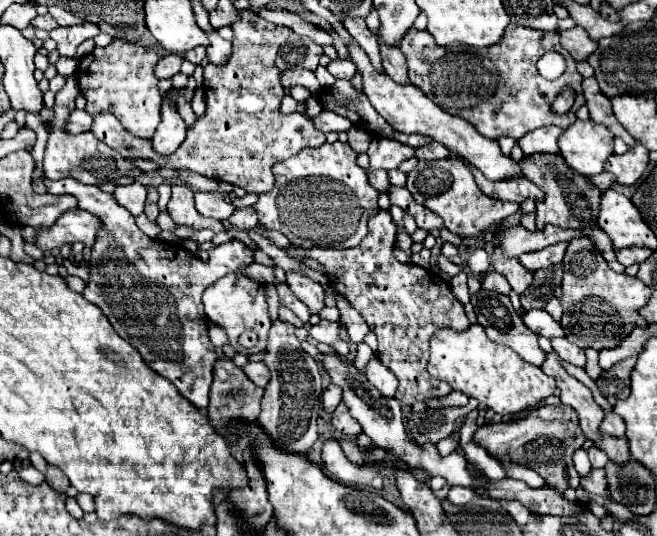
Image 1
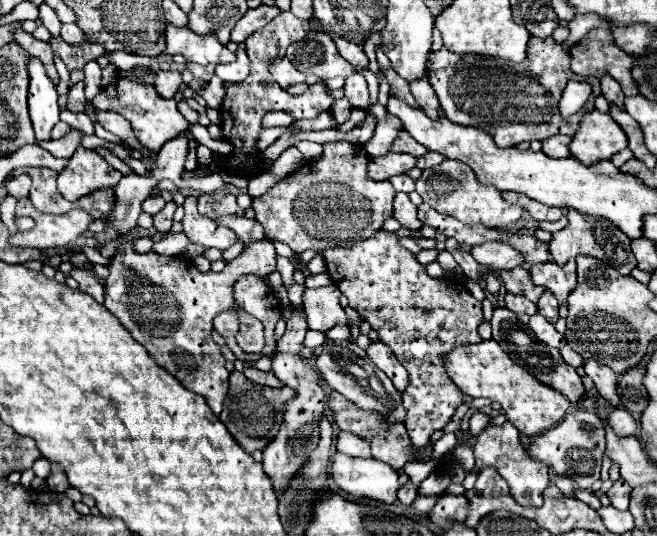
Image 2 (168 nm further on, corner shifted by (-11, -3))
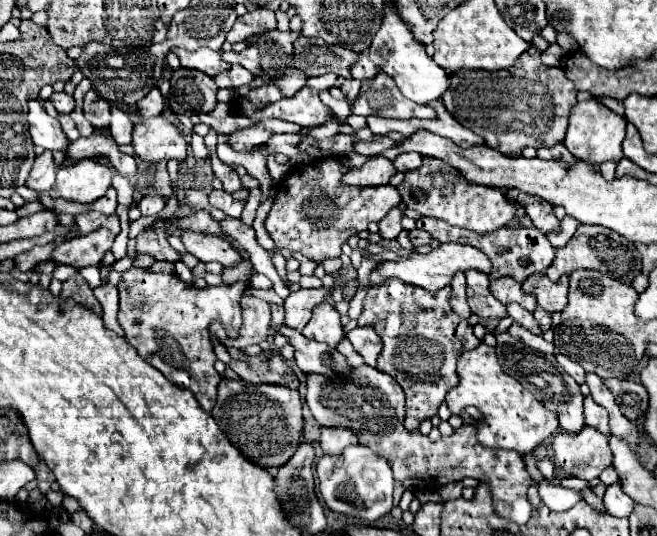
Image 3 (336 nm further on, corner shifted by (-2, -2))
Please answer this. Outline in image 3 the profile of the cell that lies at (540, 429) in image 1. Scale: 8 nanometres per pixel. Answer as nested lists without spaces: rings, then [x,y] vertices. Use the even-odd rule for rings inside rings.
[[[585,426],[583,432],[577,434],[557,432],[551,440],[553,464],[567,476],[593,480],[611,466],[611,450],[607,448],[607,442],[609,438],[591,426]]]

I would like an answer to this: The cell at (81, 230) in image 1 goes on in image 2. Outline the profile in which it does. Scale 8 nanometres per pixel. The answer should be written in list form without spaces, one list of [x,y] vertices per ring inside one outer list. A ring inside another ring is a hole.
[[[28,198],[18,200],[15,214],[29,216],[36,221],[36,225],[30,231],[18,231],[10,235],[10,245],[18,249],[26,249],[26,247],[44,249],[52,245],[64,247],[76,237],[80,237],[92,223],[92,217],[84,209],[72,209],[66,215],[46,215],[36,211]]]

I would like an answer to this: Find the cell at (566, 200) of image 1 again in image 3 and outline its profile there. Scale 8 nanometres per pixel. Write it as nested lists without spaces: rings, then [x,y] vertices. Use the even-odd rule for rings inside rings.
[[[581,224],[573,238],[563,246],[555,250],[555,258],[551,266],[547,268],[547,276],[551,280],[559,280],[559,276],[569,274],[577,268],[589,268],[589,270],[599,270],[605,276],[617,278],[625,284],[631,284],[631,280],[641,272],[641,260],[639,252],[635,252],[635,246],[629,240],[623,240],[617,232],[611,232],[603,226],[585,226]]]

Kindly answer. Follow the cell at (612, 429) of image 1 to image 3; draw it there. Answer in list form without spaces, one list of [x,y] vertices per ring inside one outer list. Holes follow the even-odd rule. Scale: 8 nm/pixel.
[[[587,398],[587,400],[585,400],[585,424],[597,428],[597,430],[599,430],[601,434],[605,434],[605,436],[611,436],[609,416],[607,416],[605,408],[601,408],[599,404],[593,402],[593,398]]]

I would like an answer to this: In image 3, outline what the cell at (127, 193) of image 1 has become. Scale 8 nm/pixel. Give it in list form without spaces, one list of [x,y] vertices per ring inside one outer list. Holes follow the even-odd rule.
[[[147,194],[137,202],[137,208],[141,210],[141,216],[155,216],[165,208],[165,200],[157,194]]]

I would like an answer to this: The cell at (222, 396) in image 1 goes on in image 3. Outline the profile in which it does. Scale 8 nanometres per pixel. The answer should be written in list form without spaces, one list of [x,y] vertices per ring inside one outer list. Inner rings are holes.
[[[223,378],[219,382],[217,404],[211,414],[215,422],[221,424],[219,428],[229,438],[229,442],[241,454],[245,454],[247,460],[263,468],[285,464],[301,444],[303,414],[297,390],[273,384],[253,386],[243,382],[241,378]]]

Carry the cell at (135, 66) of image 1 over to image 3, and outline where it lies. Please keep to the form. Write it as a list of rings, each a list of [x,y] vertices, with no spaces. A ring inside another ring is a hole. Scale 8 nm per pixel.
[[[129,112],[133,116],[133,148],[135,154],[145,162],[161,162],[161,160],[185,160],[187,158],[187,142],[179,128],[171,124],[163,114],[155,118],[143,118],[137,112]]]

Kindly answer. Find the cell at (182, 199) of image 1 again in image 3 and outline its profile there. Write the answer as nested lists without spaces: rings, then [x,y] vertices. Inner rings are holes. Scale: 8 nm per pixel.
[[[183,230],[181,242],[185,244],[187,252],[197,256],[201,262],[219,262],[223,266],[233,266],[241,260],[241,252],[231,248],[227,240],[221,240],[213,234]]]

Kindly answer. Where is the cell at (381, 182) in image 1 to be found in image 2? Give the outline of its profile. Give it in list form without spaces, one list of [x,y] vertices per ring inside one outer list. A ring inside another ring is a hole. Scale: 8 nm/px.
[[[398,193],[396,199],[394,199],[394,215],[392,215],[402,227],[406,229],[420,229],[422,227],[422,221],[416,217],[416,207],[412,205],[410,197],[406,193]]]

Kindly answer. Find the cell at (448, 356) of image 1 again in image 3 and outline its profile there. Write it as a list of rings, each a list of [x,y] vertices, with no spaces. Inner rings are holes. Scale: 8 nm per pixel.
[[[479,344],[475,350],[463,352],[457,362],[459,384],[447,392],[447,406],[451,414],[461,414],[467,406],[477,406],[485,420],[477,426],[477,440],[487,448],[505,448],[519,454],[531,452],[543,440],[553,436],[559,428],[559,420],[549,412],[531,392],[527,392],[515,378],[507,376],[497,362],[491,346]]]

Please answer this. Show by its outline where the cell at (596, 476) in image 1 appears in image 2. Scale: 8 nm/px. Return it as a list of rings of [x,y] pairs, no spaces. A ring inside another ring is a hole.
[[[618,479],[606,495],[608,495],[610,503],[612,503],[616,509],[626,511],[626,509],[628,509],[628,503],[630,503],[630,491],[632,491],[632,487],[630,487],[624,479]]]

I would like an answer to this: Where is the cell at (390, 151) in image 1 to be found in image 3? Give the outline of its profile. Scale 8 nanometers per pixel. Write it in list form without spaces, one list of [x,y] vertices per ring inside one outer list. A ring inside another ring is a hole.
[[[371,156],[367,162],[359,168],[351,168],[345,176],[345,184],[355,184],[355,186],[381,186],[387,184],[389,178],[397,172],[393,162],[385,156]]]

